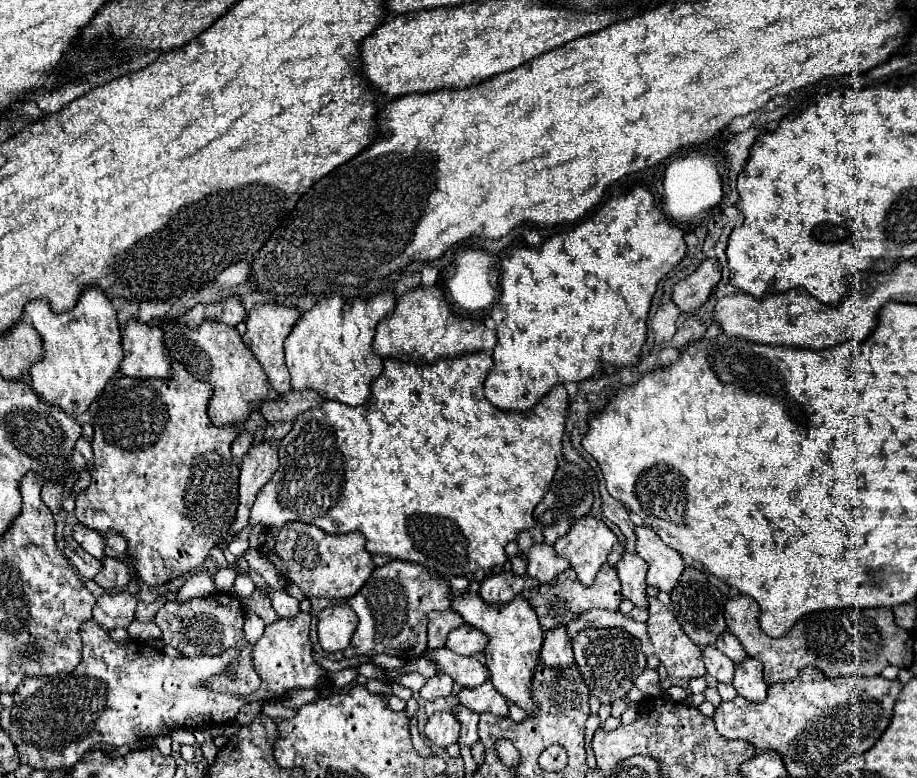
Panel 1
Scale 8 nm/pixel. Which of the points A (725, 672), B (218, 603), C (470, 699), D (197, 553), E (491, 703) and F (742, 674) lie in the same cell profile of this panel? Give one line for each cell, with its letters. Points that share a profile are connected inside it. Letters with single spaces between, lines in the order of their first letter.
A
B
C E
D
F

